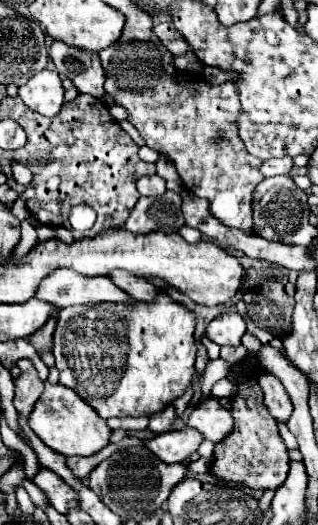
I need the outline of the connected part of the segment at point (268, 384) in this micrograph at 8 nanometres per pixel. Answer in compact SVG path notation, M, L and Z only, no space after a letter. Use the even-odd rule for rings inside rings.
M260 371L256 375L256 381L258 385L262 387L262 393L264 393L264 405L268 407L270 415L274 419L280 419L280 421L286 421L288 415L292 413L292 403L290 403L290 397L284 389L284 385L280 383L280 379L276 379L272 373L268 371Z

